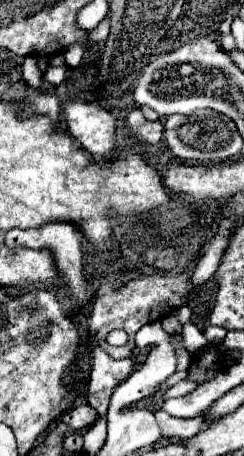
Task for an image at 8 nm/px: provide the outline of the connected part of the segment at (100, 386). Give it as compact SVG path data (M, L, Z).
M93 348L93 370L87 388L87 400L99 412L99 416L107 414L113 388L121 384L121 378L125 380L134 370L135 363L131 358L115 360L103 348Z

